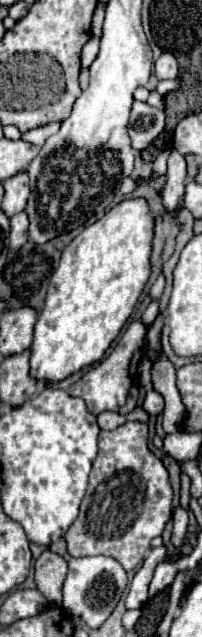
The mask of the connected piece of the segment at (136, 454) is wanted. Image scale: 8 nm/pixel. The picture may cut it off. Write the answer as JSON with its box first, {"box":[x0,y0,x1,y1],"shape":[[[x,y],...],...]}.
{"box":[65,422,173,572],"shape":[[[125,422],[115,430],[101,430],[99,434],[99,452],[93,462],[93,470],[89,476],[87,494],[81,504],[81,512],[77,520],[71,524],[69,532],[65,534],[67,552],[71,556],[111,556],[115,558],[127,572],[135,570],[145,554],[151,548],[151,540],[161,536],[165,524],[171,520],[171,498],[173,490],[169,476],[161,459],[157,458],[148,448],[148,426],[141,426],[141,422]]]}

